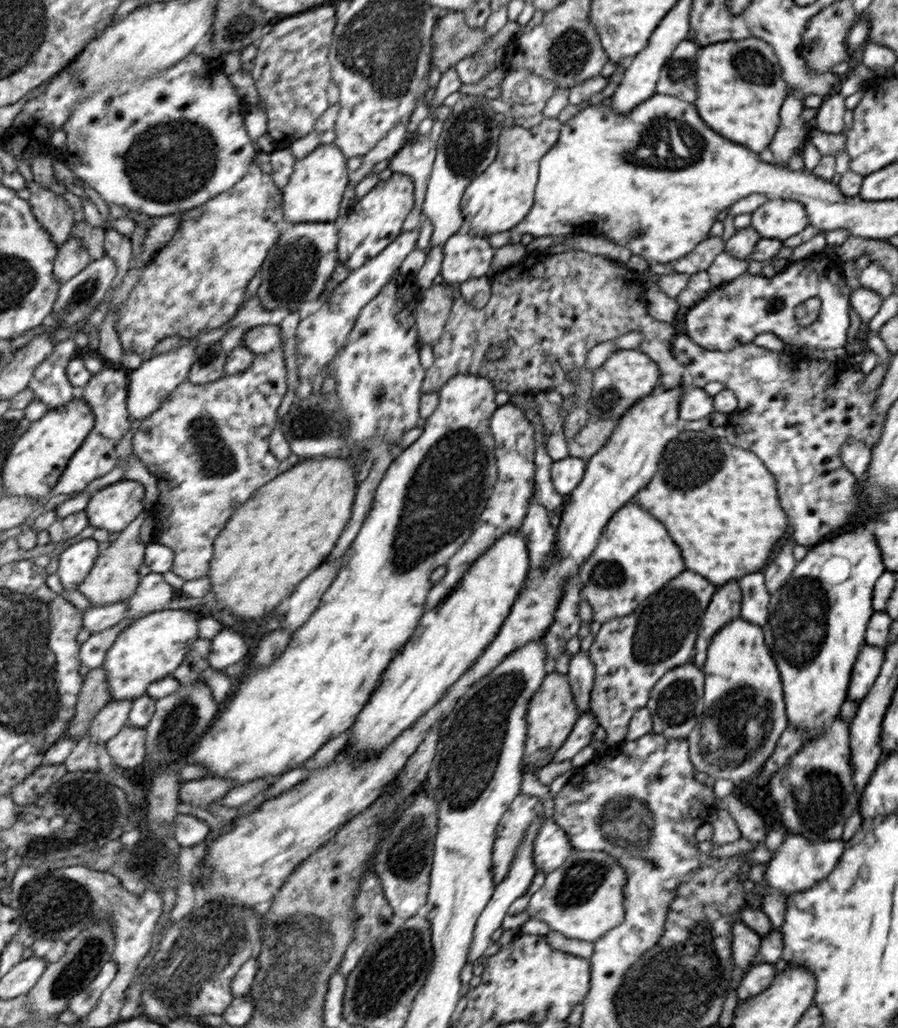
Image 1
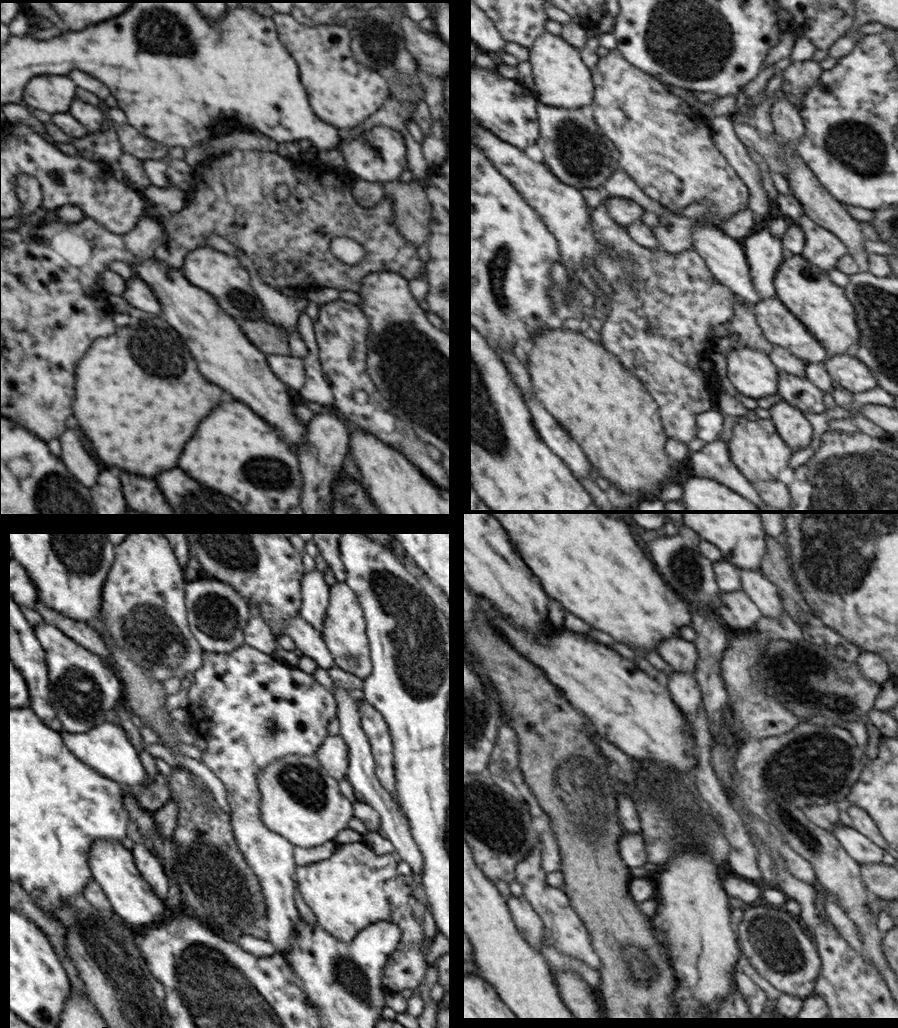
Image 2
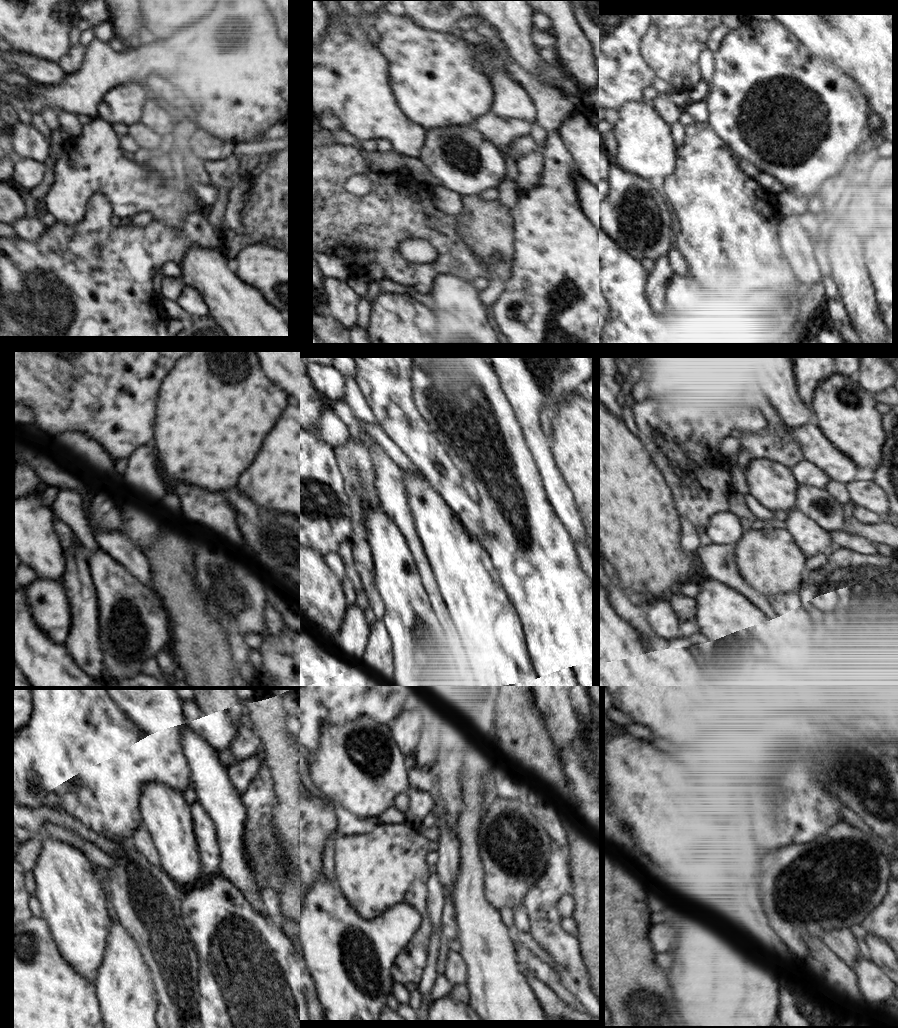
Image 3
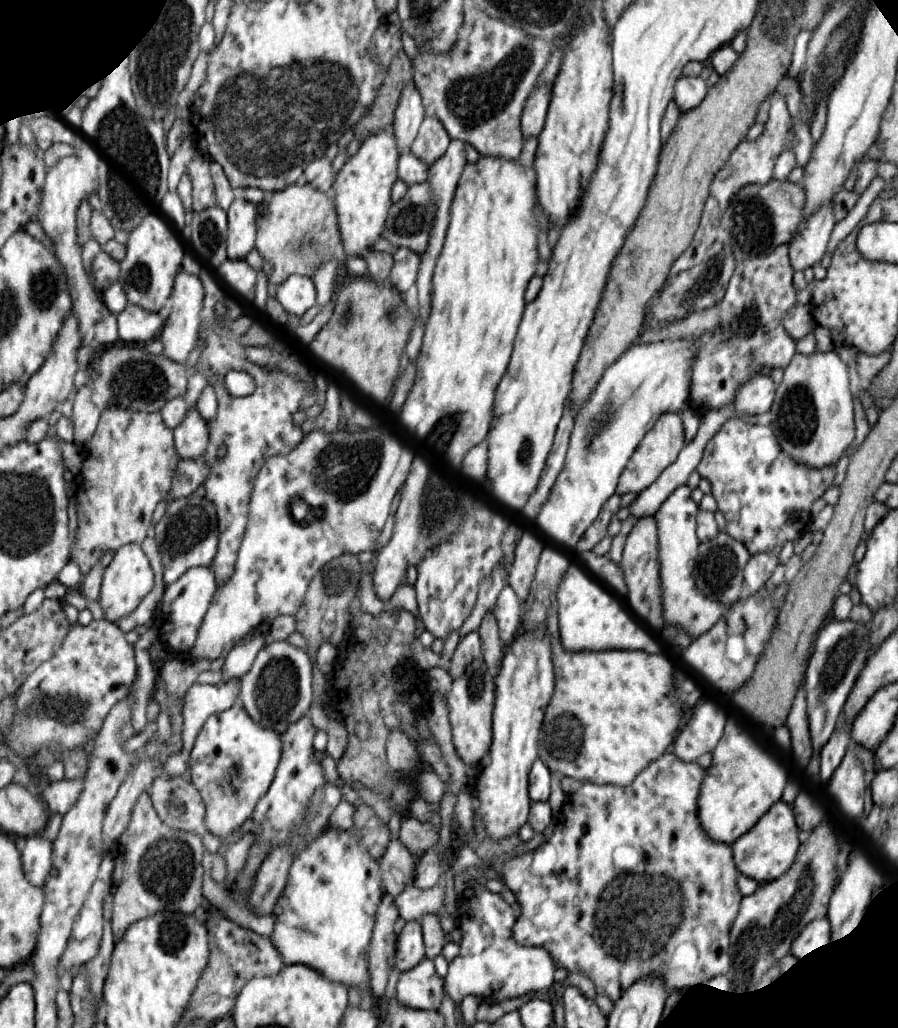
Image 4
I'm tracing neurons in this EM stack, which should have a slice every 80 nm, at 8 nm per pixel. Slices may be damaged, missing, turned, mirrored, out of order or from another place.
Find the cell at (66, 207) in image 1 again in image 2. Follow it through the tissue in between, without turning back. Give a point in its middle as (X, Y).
(799, 76)

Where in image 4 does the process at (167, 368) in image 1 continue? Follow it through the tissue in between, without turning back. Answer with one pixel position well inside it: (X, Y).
(178, 333)

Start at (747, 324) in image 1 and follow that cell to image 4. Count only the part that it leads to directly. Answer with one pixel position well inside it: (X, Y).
(491, 965)

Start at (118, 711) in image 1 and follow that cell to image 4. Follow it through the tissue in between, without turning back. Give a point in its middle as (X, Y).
(410, 112)

